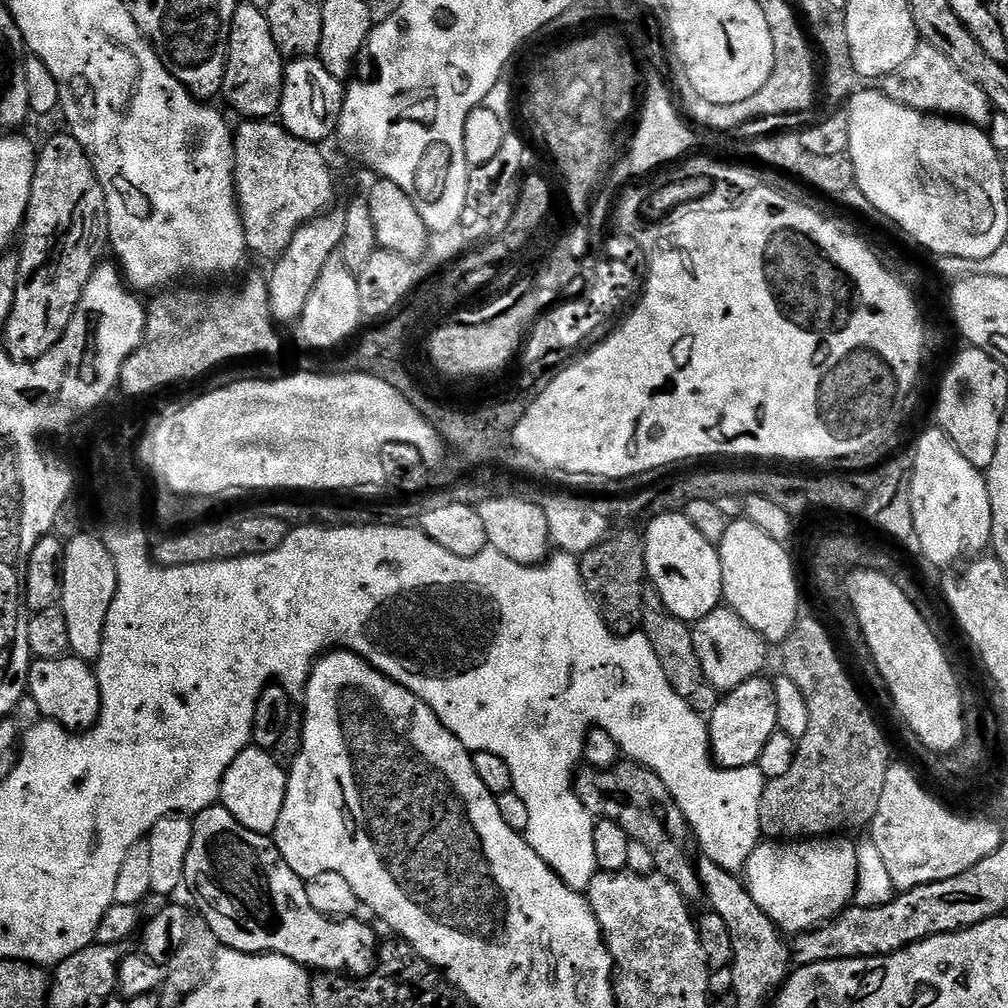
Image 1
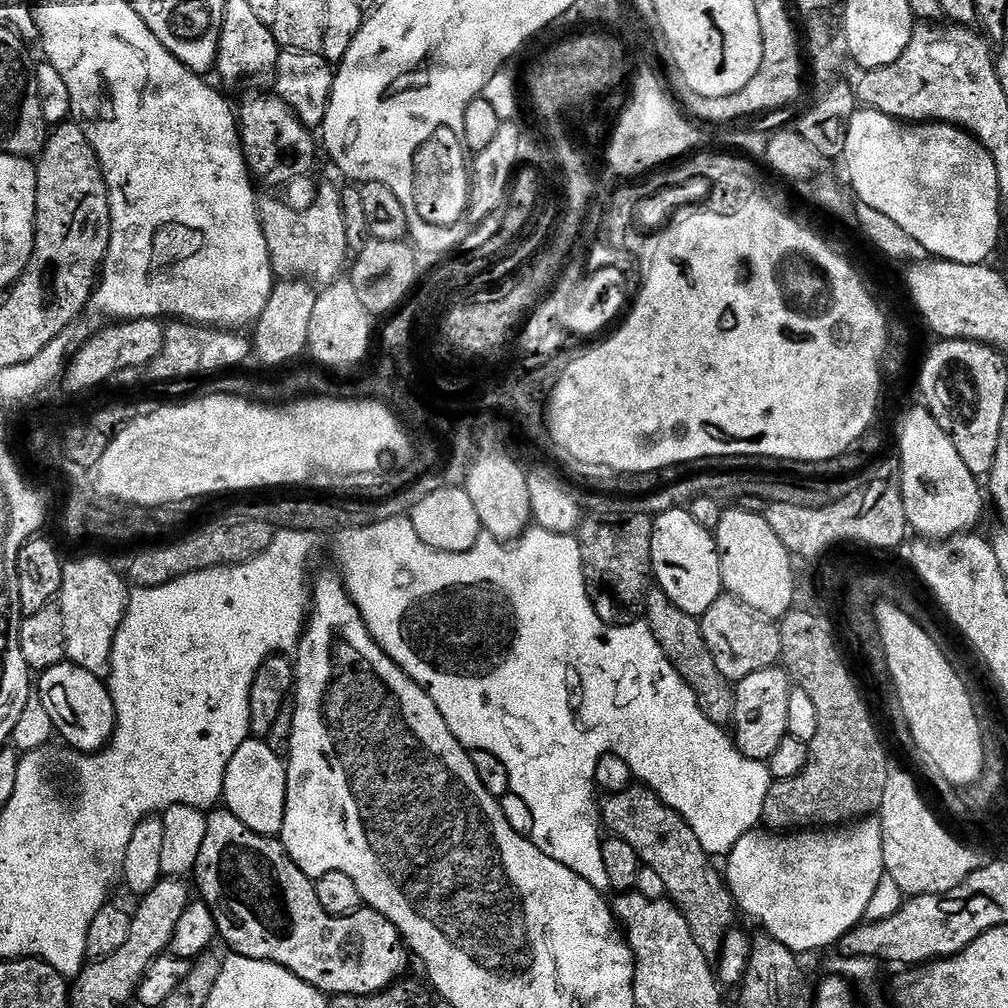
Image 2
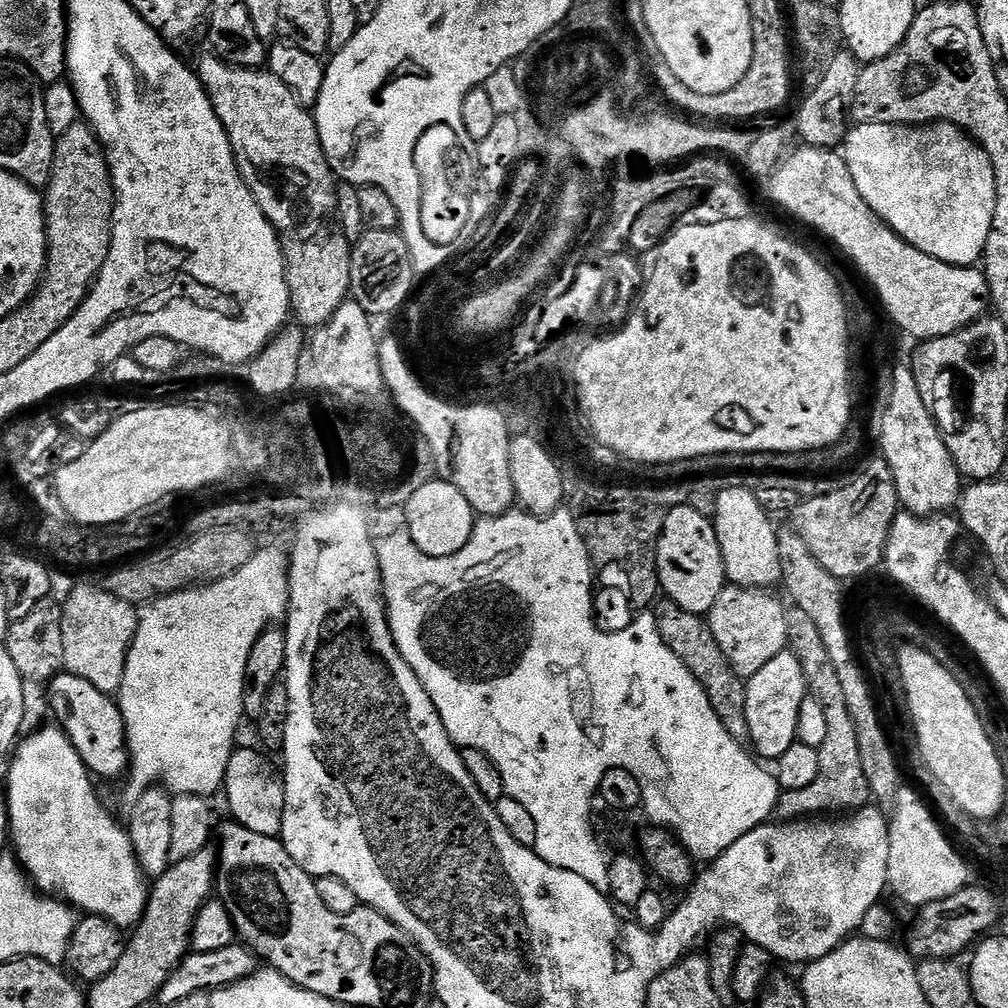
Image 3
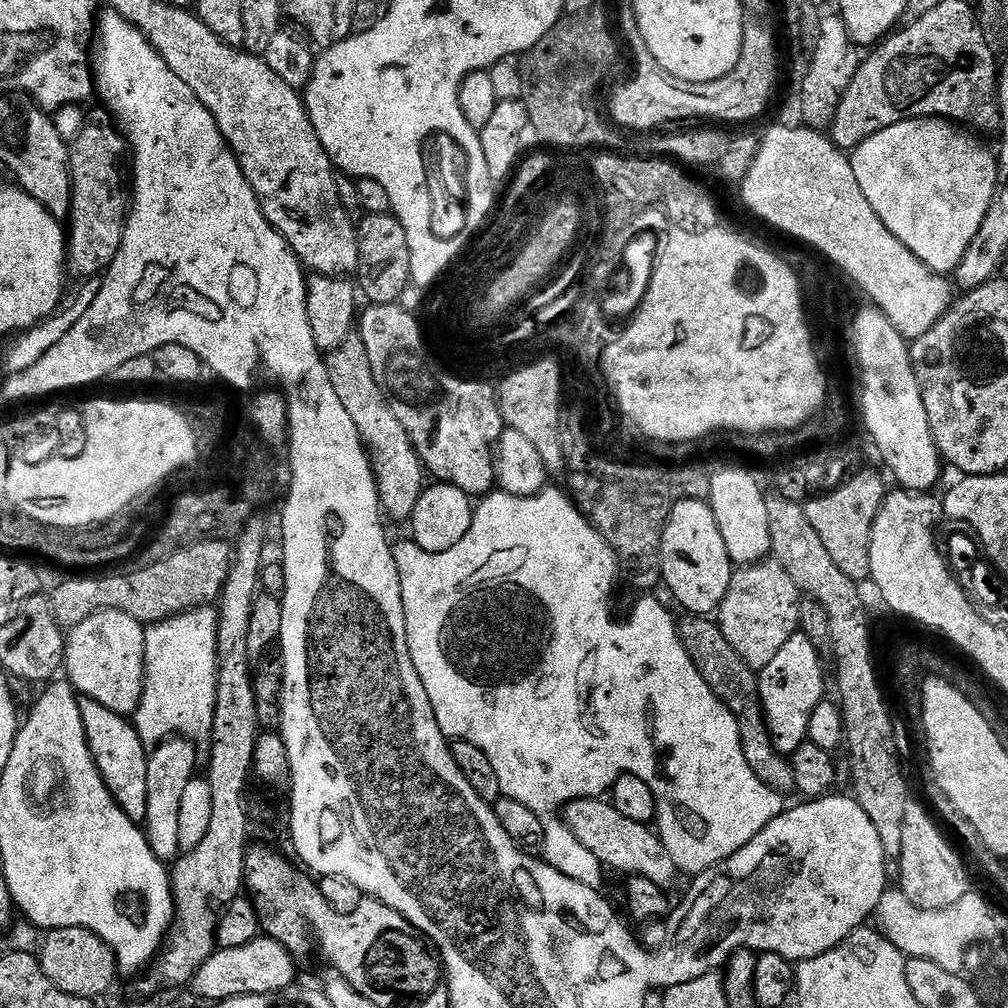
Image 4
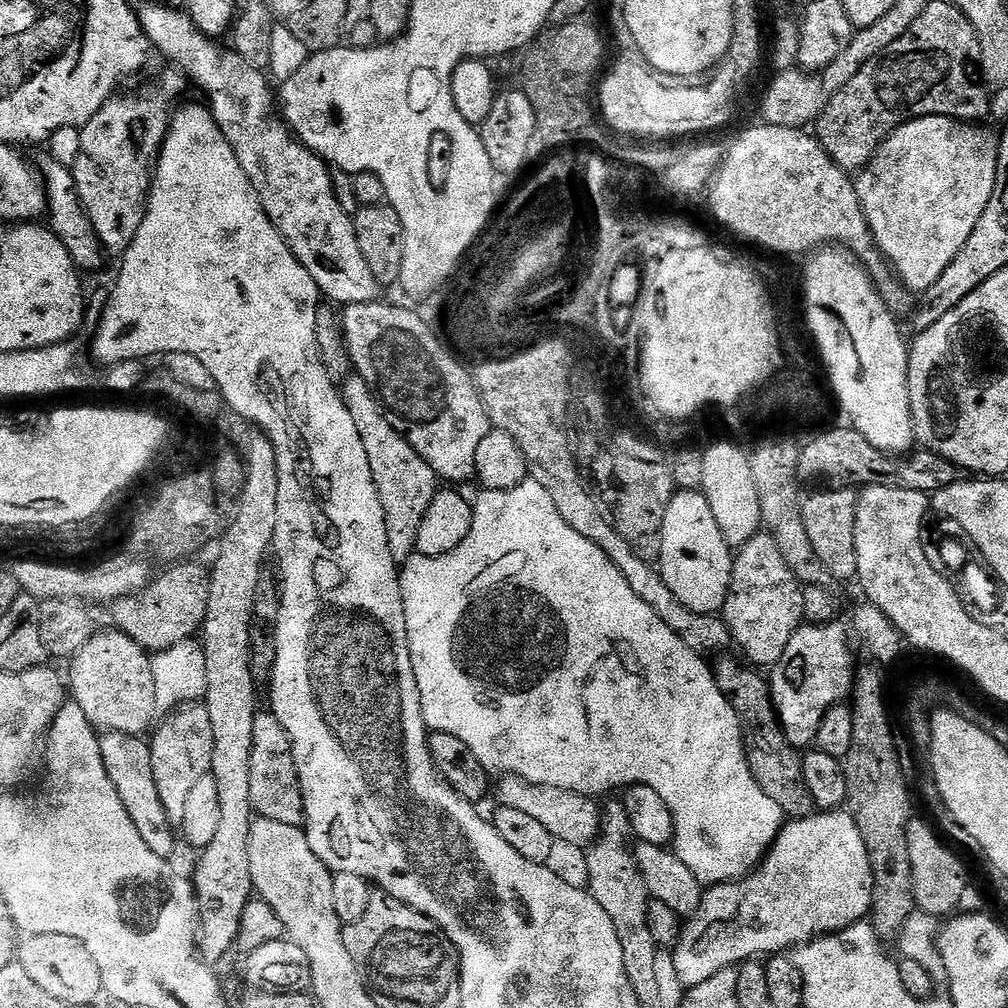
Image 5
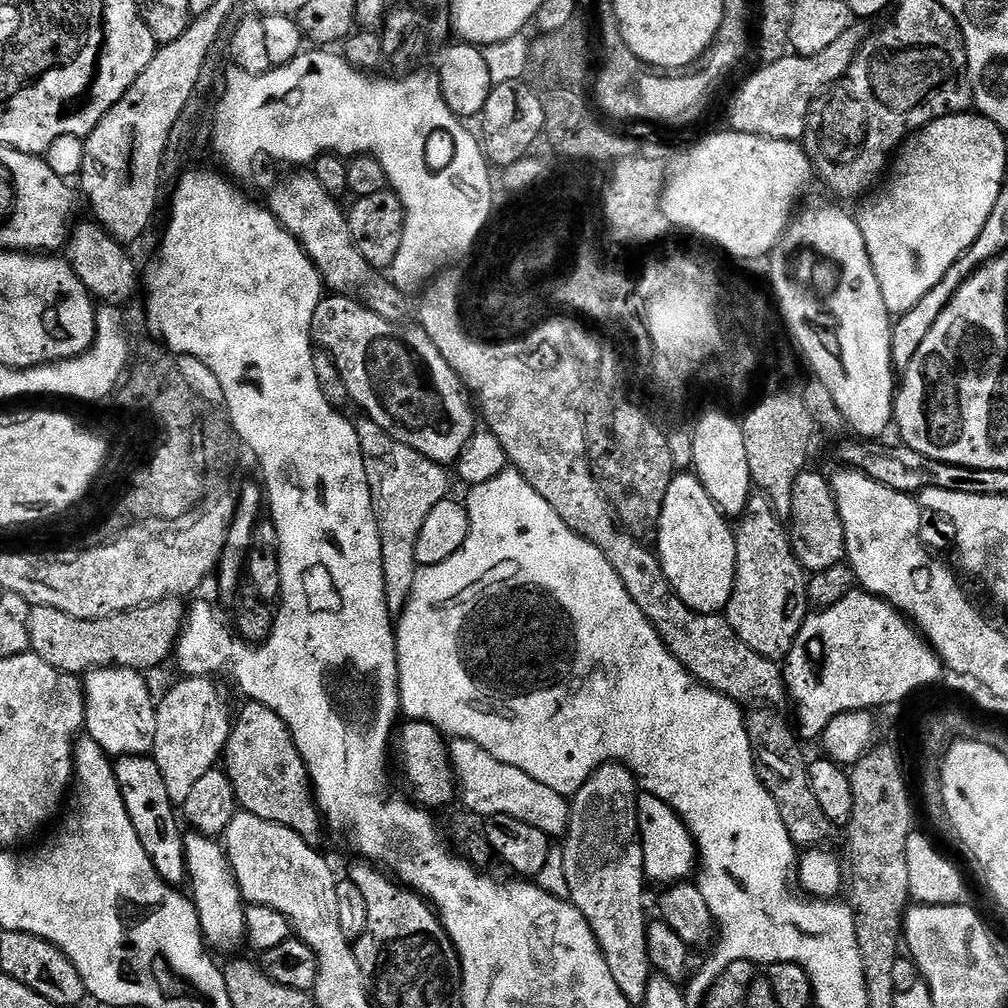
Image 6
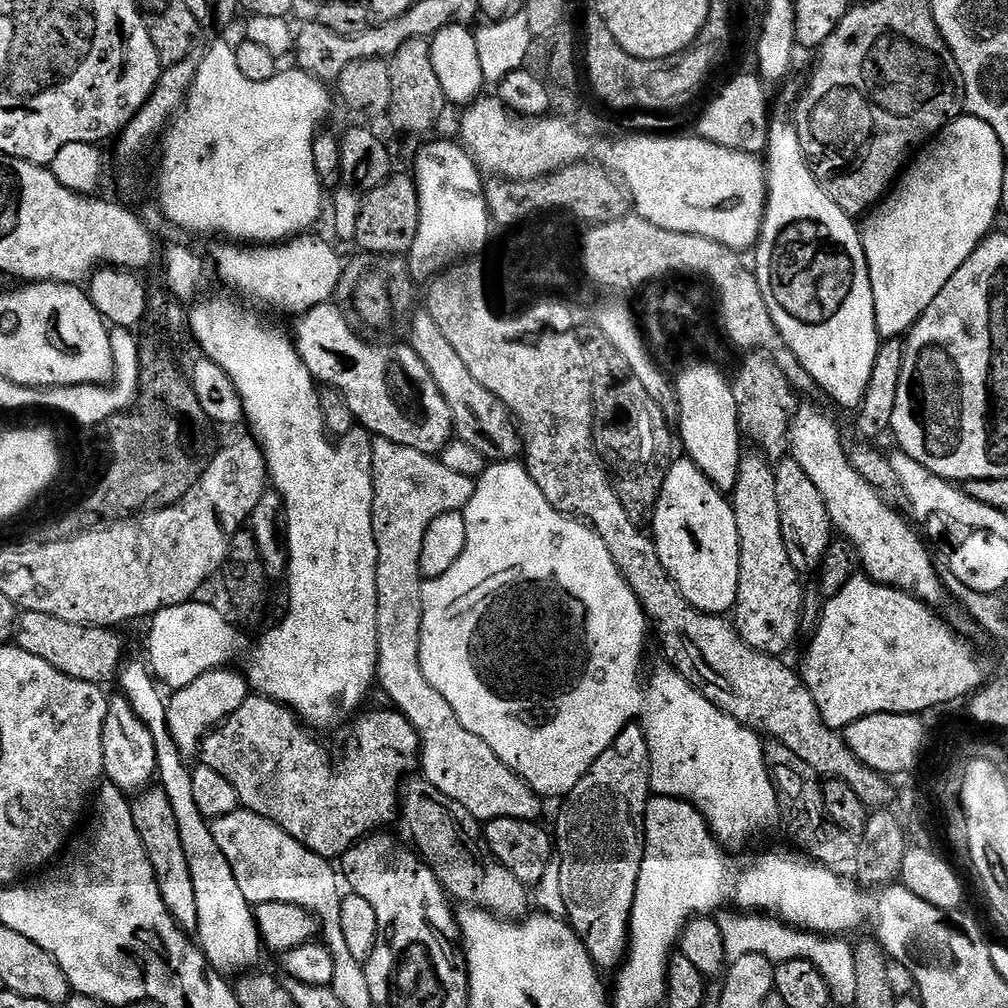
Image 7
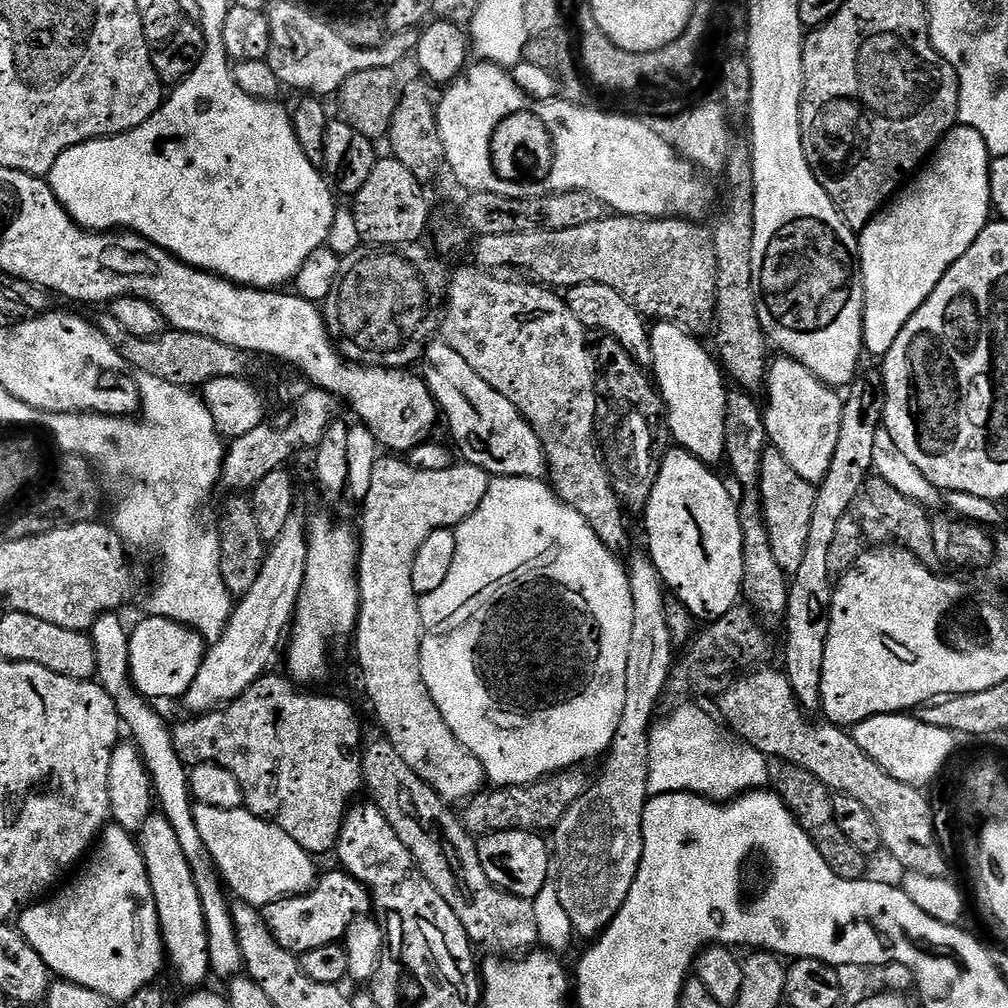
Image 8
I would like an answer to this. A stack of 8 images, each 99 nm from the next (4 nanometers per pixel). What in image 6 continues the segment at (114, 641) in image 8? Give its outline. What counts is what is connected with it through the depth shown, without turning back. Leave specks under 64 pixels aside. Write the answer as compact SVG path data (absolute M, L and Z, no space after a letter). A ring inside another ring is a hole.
M192 830L184 837L184 857L188 863L187 883L192 884L190 899L196 905L196 913L200 919L200 928L209 949L236 954L246 944L246 918L244 909L246 901L240 894L236 874L232 871L232 863L228 861L228 853L223 843L211 836Z

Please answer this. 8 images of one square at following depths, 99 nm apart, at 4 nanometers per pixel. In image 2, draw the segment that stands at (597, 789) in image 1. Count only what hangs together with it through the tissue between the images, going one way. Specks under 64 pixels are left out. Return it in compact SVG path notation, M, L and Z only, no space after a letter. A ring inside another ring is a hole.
M633 786L627 788L625 792L614 792L603 798L604 805L601 808L599 805L598 812L599 815L600 812L604 815L604 824L609 828L607 831L630 842L630 846L634 846L638 854L641 865L651 868L662 878L667 899L671 900L672 905L682 914L682 918L686 918L694 942L698 942L698 950L702 950L702 954L706 954L710 962L719 960L722 942L729 930L737 923L738 909L727 883L722 879L721 873L720 876L716 873L716 868L712 865L715 864L713 857L708 855L702 842L698 842L698 834L694 834L694 830L690 830L688 823L670 806L666 806L662 798L658 798L658 794L650 791L649 788Z

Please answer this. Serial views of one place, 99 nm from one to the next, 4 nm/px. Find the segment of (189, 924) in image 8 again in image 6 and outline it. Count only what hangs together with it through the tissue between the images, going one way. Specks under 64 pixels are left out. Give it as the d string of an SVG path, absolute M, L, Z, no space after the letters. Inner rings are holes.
M122 756L115 761L114 767L122 790L122 802L126 802L126 814L130 814L130 822L134 830L138 830L142 846L150 862L154 862L154 870L158 870L161 880L168 885L183 885L188 878L188 863L184 857L185 833L180 832L180 824L176 821L178 808L166 791L166 782L162 782L162 770L158 770L156 761L148 756Z

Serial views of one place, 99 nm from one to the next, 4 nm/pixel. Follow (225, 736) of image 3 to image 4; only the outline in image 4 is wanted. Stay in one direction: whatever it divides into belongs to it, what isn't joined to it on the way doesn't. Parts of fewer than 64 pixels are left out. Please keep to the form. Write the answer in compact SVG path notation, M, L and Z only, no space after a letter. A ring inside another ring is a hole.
M205 606L194 608L191 612L182 612L179 616L171 616L168 620L159 620L145 631L144 689L140 705L134 713L136 733L143 738L145 745L156 746L175 736L188 742L207 741L211 737L216 705L217 619L217 613L211 607Z

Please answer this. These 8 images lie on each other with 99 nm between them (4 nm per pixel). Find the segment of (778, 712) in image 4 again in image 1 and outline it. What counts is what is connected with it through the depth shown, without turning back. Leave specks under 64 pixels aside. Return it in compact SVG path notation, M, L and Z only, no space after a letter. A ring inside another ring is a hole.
M763 675L756 676L753 680L742 682L733 692L727 693L716 705L714 711L707 717L708 744L712 748L712 758L722 768L750 768L756 765L758 758L765 748L770 734L778 729L778 702L774 702L774 686L772 680Z

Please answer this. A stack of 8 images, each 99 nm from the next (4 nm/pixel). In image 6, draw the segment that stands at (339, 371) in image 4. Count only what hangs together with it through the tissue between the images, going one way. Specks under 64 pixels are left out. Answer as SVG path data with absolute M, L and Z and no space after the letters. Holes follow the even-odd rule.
M360 418L355 425L358 442L362 446L366 478L372 491L372 509L382 538L382 570L386 578L388 609L393 614L400 614L407 607L414 590L414 578L418 571L414 546L418 546L418 530L422 530L430 510L434 510L438 502L449 499L449 469L398 442L373 420Z

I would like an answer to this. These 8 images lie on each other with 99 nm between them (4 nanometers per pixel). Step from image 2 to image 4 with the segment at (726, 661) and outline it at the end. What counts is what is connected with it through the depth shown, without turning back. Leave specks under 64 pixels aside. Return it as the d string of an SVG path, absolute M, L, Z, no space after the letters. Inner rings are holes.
M761 562L740 566L732 573L732 581L726 590L726 598L722 598L718 609L718 623L726 642L734 646L734 650L753 668L753 670L762 670L774 662L778 650L790 642L790 638L797 635L800 627L800 601L802 593L799 586L782 570L779 564L775 562Z

